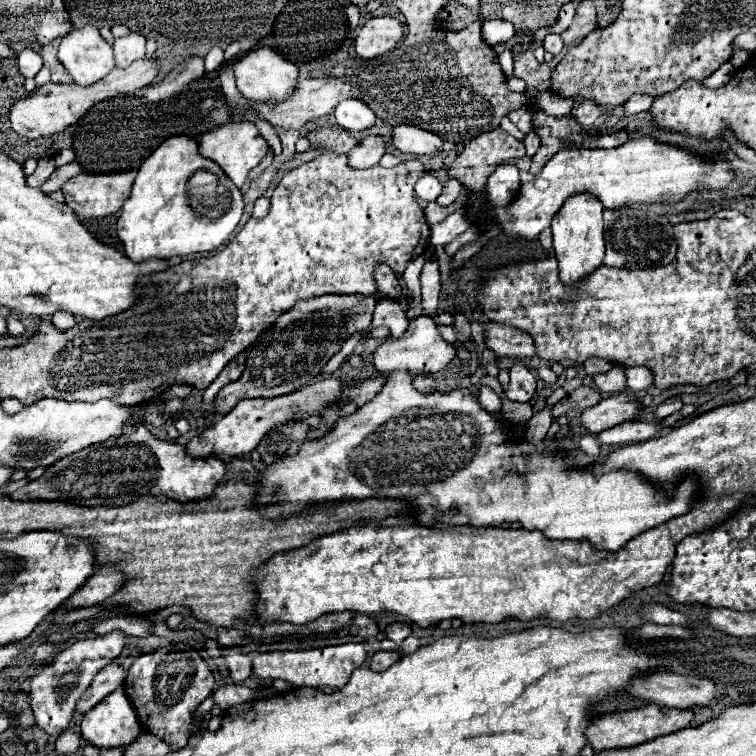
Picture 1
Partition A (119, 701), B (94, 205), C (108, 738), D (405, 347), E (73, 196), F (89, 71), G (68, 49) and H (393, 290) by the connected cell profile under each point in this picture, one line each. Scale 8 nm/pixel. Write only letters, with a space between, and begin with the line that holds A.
A C
B E
D
F G
H

